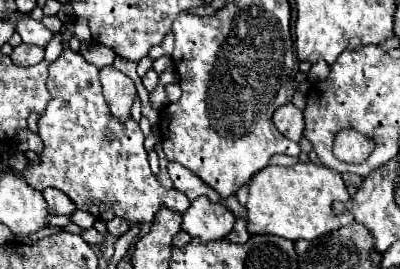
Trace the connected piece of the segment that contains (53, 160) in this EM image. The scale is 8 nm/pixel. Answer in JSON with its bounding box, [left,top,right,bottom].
[23,22,189,224]

